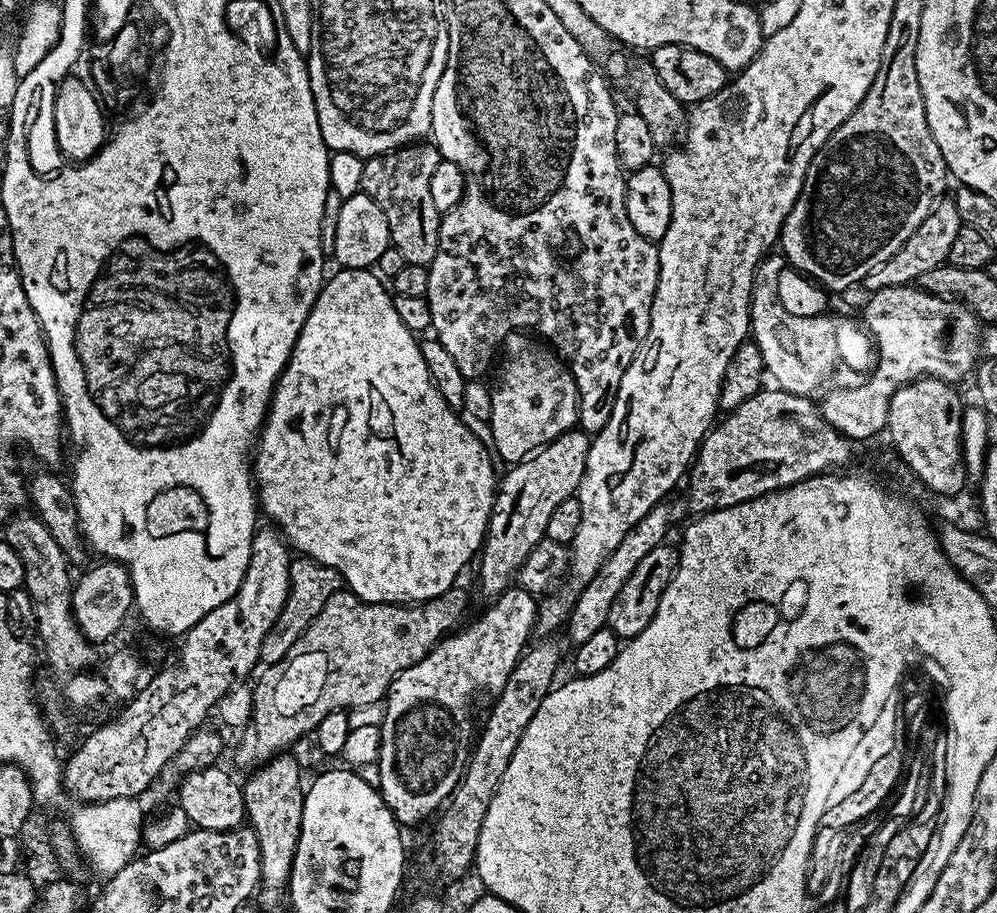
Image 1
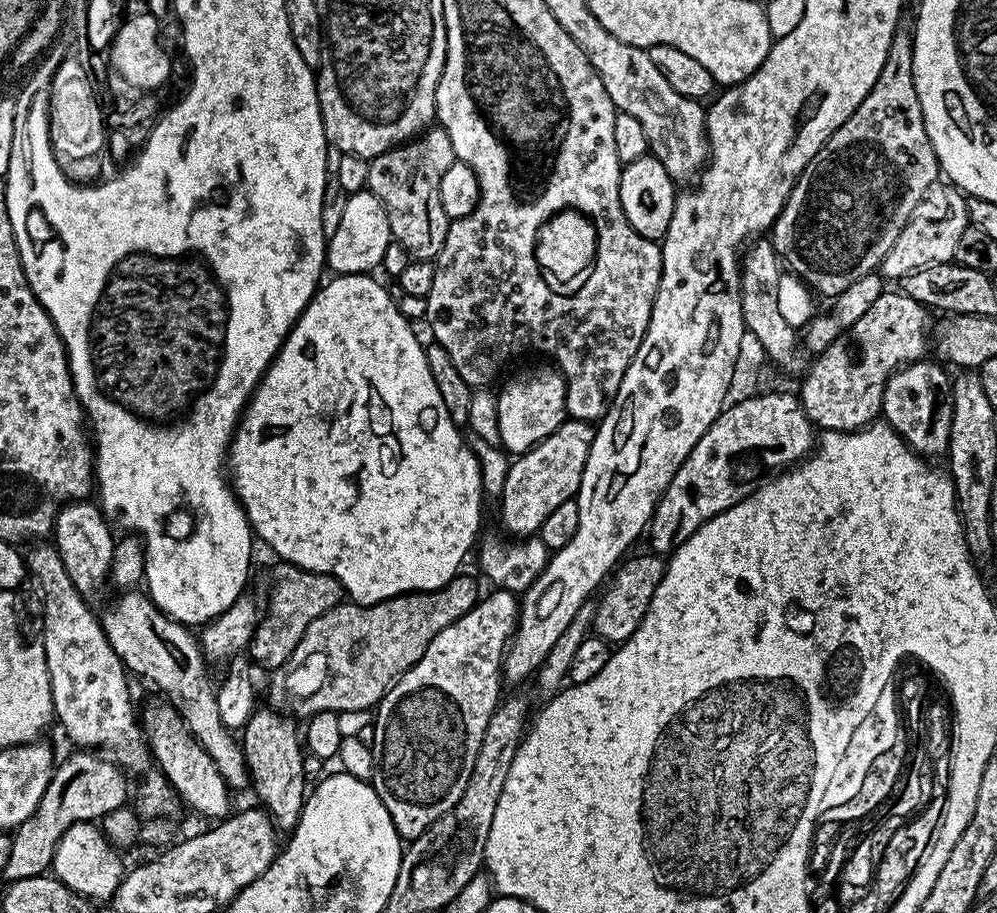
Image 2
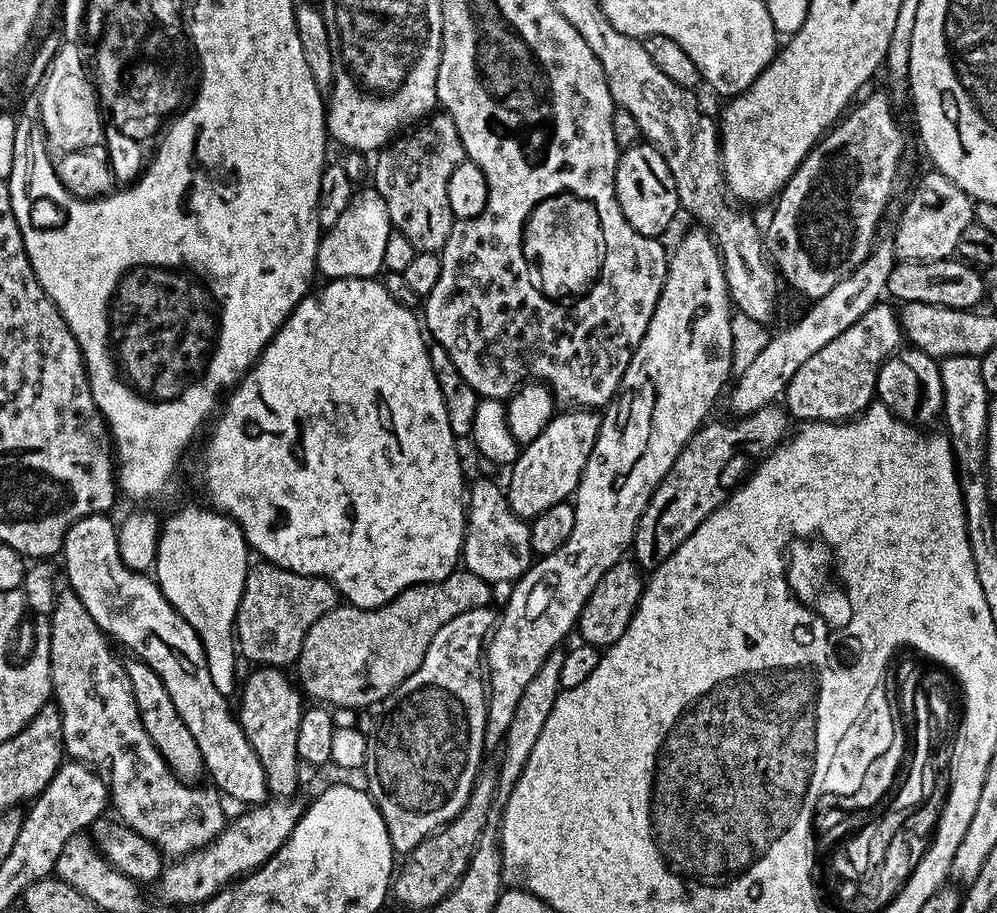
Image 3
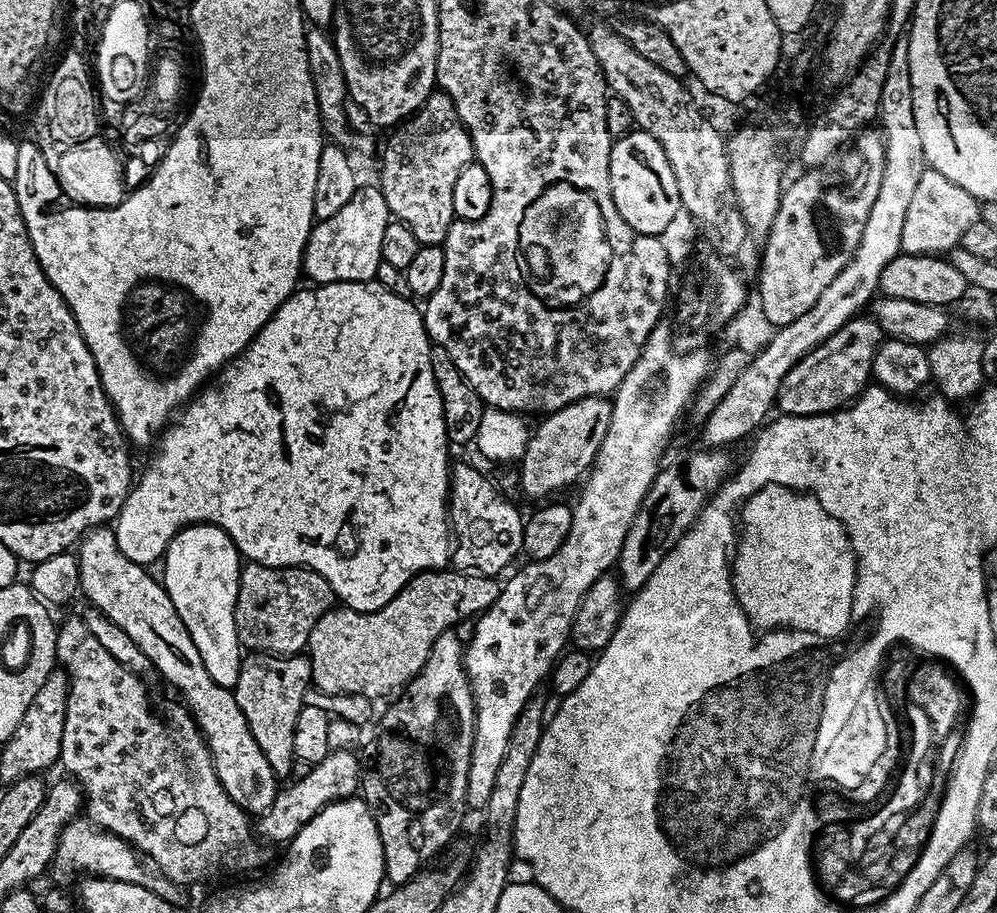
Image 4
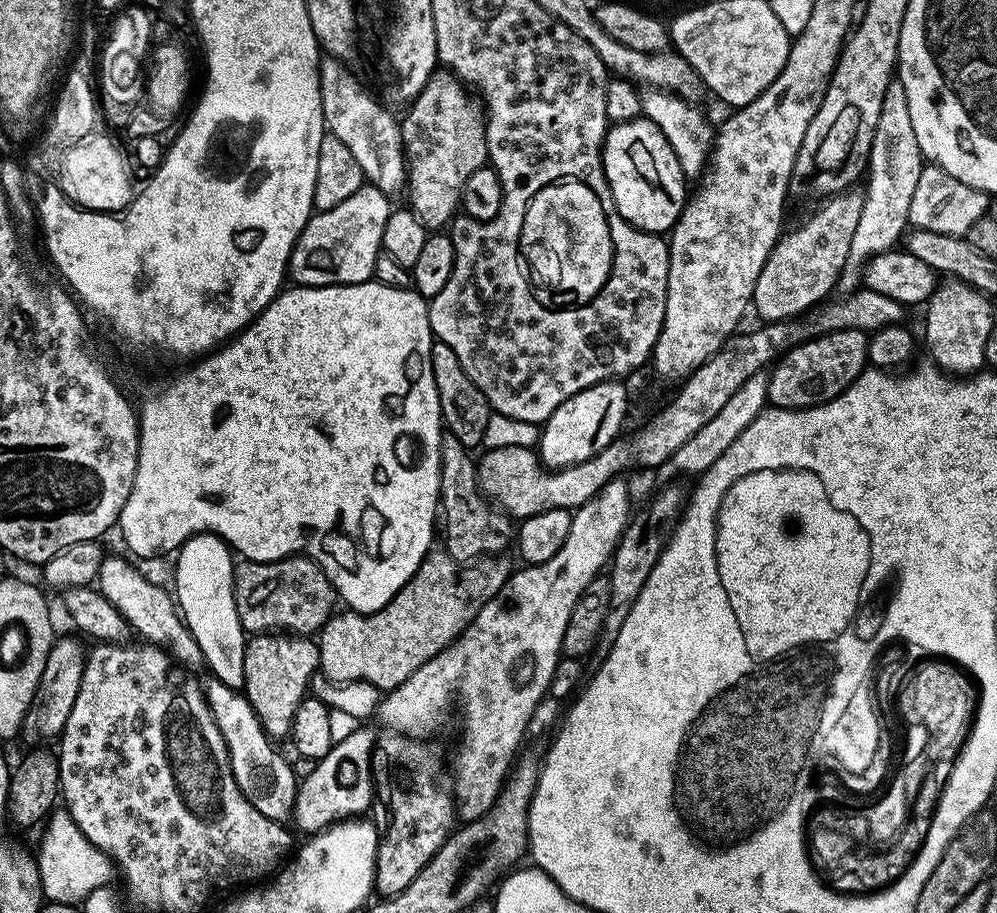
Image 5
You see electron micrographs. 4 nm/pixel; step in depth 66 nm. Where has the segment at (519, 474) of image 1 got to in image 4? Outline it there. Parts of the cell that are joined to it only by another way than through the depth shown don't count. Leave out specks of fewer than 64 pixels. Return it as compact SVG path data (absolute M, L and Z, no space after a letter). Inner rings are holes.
M587 396L562 406L557 412L547 413L529 435L522 457L524 465L520 468L521 490L528 496L548 496L576 479L579 481L596 463L606 430L610 430L611 414L612 400L608 396Z

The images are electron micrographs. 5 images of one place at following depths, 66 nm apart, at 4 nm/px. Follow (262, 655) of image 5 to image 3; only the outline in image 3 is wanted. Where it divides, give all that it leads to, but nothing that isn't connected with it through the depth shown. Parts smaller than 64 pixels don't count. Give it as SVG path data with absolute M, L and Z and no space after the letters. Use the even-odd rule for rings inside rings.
M260 666L248 676L248 681L239 689L240 708L238 704L238 719L250 746L254 746L254 754L258 754L258 762L262 762L262 768L266 774L268 791L276 798L292 798L297 795L296 787L300 784L300 768L302 761L298 754L298 726L302 722L306 704L302 699L299 687L287 676L284 668Z

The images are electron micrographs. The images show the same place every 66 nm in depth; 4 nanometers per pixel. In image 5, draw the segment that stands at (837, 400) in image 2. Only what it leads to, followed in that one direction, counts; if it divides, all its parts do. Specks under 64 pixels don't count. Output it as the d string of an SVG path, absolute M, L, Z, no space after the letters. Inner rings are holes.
M838 329L789 348L771 367L768 404L773 408L813 408L838 398L868 364L868 336L858 329Z

